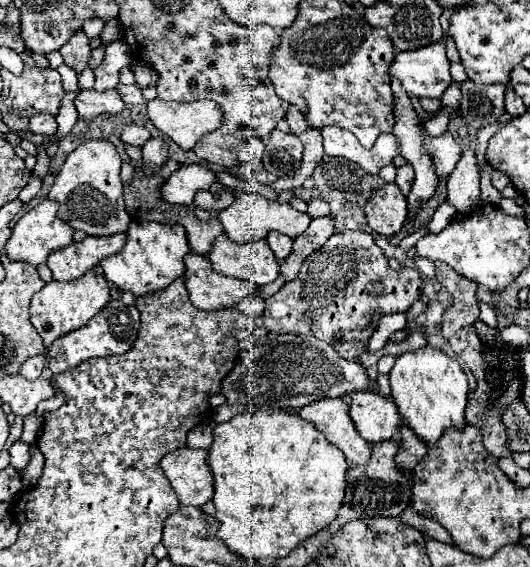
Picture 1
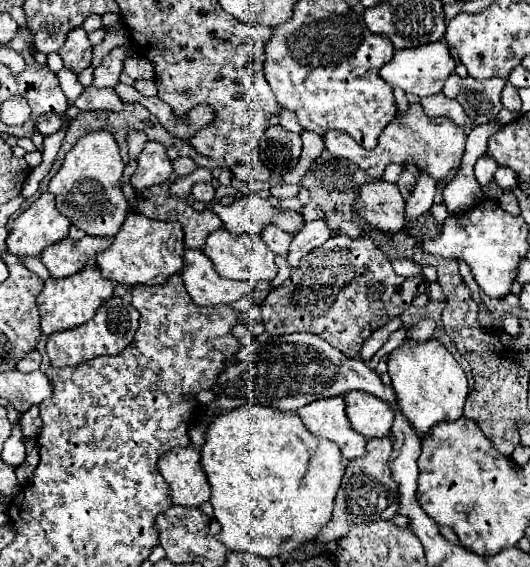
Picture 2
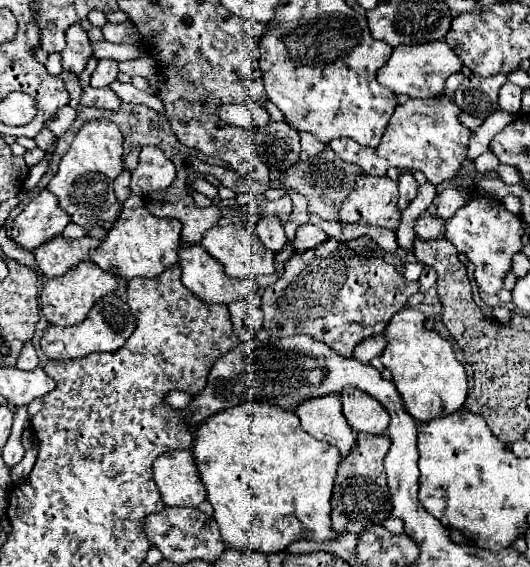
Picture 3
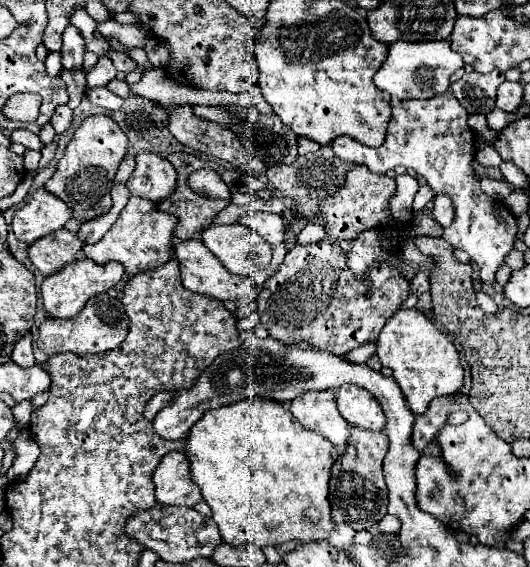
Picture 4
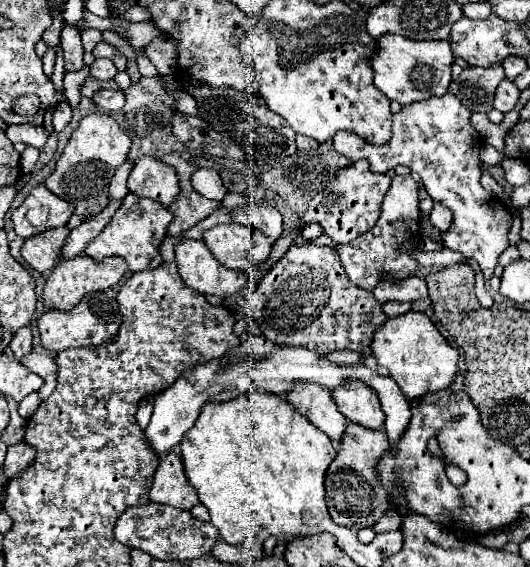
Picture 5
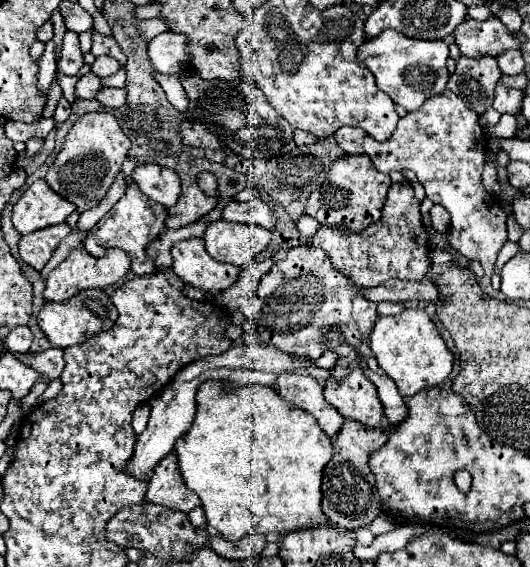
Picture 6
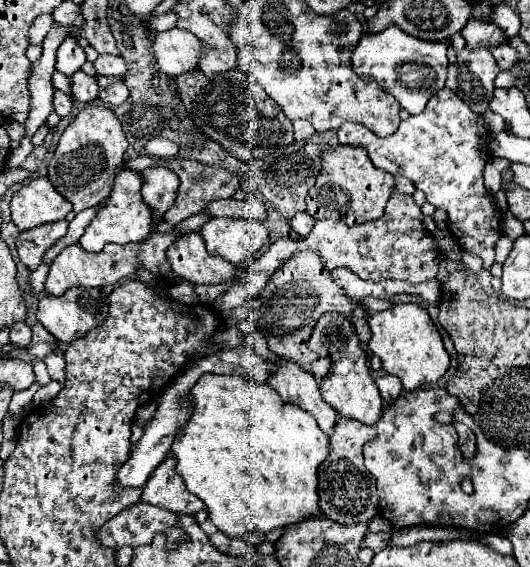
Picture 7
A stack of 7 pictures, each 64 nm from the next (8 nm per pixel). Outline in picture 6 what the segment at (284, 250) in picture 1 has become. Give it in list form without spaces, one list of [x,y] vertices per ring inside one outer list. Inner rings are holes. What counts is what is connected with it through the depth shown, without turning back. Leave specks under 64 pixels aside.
[[[234,200],[224,208],[222,218],[228,220],[228,222],[242,222],[242,224],[250,224],[250,226],[262,226],[270,232],[274,232],[276,220],[278,220],[276,214],[272,212],[272,208],[262,200],[250,200],[250,202]]]

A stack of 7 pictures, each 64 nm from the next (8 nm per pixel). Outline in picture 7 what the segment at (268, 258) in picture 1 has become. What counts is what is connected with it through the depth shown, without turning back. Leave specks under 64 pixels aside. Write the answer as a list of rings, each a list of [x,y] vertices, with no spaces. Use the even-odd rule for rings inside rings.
[[[212,218],[200,230],[206,250],[232,264],[244,262],[248,256],[268,244],[268,230],[262,222],[240,218]]]

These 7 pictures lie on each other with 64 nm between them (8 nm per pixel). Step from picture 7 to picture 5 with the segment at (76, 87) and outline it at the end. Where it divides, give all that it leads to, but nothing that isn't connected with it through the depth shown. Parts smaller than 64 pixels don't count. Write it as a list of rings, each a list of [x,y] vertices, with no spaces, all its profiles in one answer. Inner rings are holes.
[[[88,77],[81,88],[81,94],[84,97],[91,98],[92,94],[94,94],[94,92],[96,92],[97,90],[100,90],[100,88],[110,88],[110,90],[120,90],[120,88],[118,88],[118,84],[116,84],[114,80],[99,81],[94,80],[94,78]]]

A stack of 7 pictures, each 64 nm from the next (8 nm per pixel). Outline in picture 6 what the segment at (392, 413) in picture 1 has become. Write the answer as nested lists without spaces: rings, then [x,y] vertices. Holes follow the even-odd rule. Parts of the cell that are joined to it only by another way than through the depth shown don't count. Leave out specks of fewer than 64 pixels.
[[[330,332],[328,336],[328,350],[334,350],[340,354],[340,360],[338,364],[334,366],[334,372],[332,372],[332,378],[324,384],[324,396],[326,400],[344,416],[344,418],[350,418],[350,420],[356,420],[364,426],[370,426],[370,428],[380,428],[382,422],[384,422],[384,412],[382,412],[382,404],[378,400],[378,392],[376,392],[376,386],[364,376],[364,366],[362,366],[362,360],[358,356],[356,350],[352,350],[352,346],[348,346],[338,332]]]

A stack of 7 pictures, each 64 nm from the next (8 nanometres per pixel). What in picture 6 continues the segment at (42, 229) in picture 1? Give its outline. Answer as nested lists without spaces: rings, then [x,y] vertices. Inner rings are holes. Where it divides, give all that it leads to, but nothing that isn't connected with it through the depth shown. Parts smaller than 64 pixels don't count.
[[[36,180],[14,204],[12,224],[22,236],[26,236],[30,232],[66,222],[74,210],[76,206],[52,192],[44,180]]]

